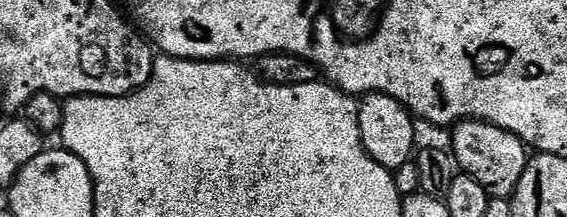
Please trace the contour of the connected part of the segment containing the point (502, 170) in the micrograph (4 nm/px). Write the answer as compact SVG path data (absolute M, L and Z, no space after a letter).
M476 119L458 121L452 126L451 133L453 133L451 153L456 164L468 176L483 183L490 197L512 198L519 179L523 179L525 166L529 163L530 154L527 152L525 142L503 127L492 125L490 121Z

